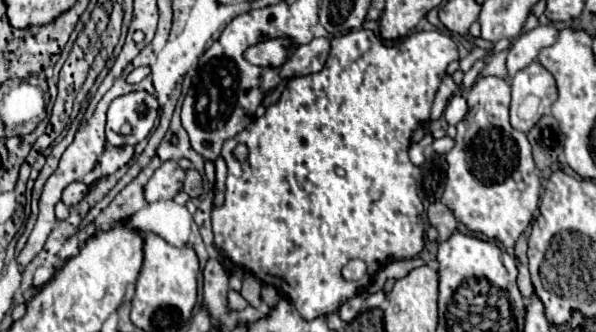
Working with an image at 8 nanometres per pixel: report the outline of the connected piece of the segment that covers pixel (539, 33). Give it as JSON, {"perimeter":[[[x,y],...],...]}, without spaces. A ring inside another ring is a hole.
{"perimeter":[[[538,25],[532,31],[528,31],[526,35],[518,37],[508,51],[508,59],[506,59],[508,75],[514,77],[520,69],[528,67],[538,57],[540,49],[544,49],[556,41],[556,33],[558,31],[552,25]]]}

